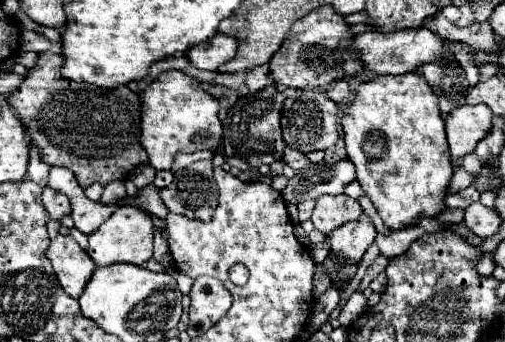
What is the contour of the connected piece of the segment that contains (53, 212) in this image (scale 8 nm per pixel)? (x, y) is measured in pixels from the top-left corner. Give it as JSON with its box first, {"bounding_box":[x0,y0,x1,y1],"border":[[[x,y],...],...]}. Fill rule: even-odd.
{"bounding_box":[41,186,71,220],"border":[[[49,186],[43,188],[43,194],[41,194],[41,204],[43,208],[49,212],[51,218],[55,220],[61,220],[63,216],[71,214],[71,204],[69,204],[69,198]]]}

